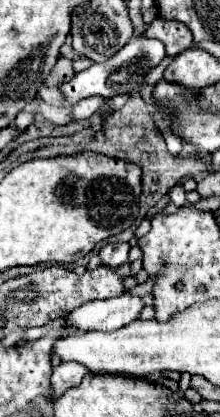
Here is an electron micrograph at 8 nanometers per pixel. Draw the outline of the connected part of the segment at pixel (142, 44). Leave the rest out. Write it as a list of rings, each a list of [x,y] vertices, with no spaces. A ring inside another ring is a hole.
[[[135,31],[133,39],[129,39],[129,43],[113,57],[109,57],[103,63],[93,63],[89,69],[77,73],[71,81],[63,83],[59,89],[63,91],[63,95],[67,97],[69,103],[77,103],[83,97],[91,97],[91,95],[103,95],[103,97],[115,97],[115,95],[123,95],[129,93],[135,85],[139,85],[145,77],[145,73],[159,65],[165,59],[165,45],[159,39],[149,39],[145,33]]]

